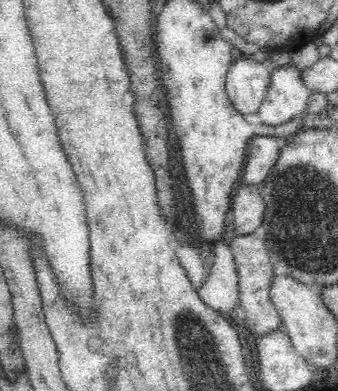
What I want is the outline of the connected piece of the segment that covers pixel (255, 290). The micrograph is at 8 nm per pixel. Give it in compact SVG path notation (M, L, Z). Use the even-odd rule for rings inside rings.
M236 234L228 238L228 245L235 259L239 287L240 305L246 314L246 325L256 337L263 336L271 330L282 328L279 311L270 299L271 282L276 274L266 243L253 234Z

